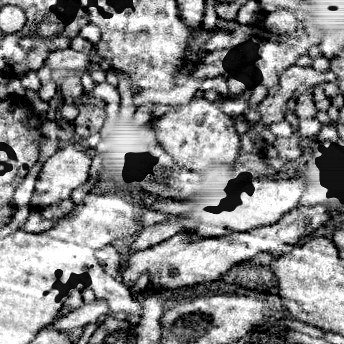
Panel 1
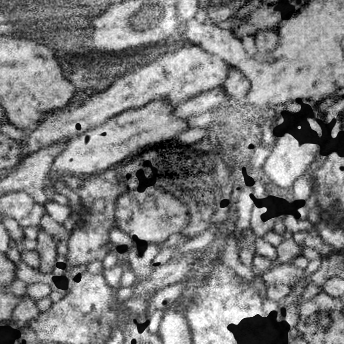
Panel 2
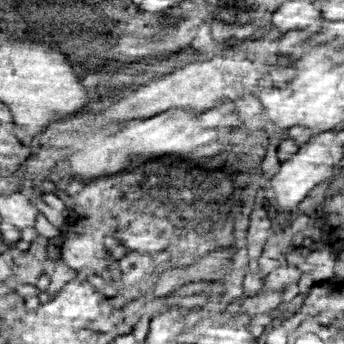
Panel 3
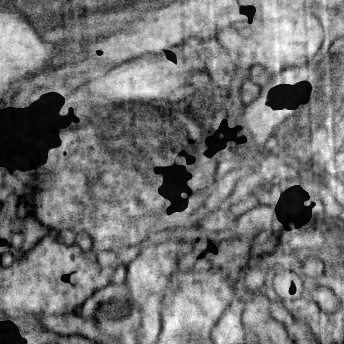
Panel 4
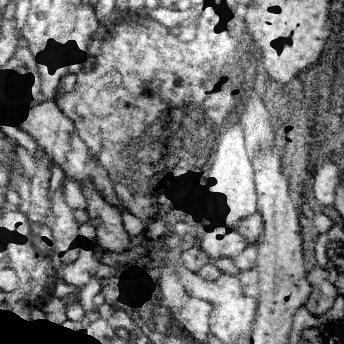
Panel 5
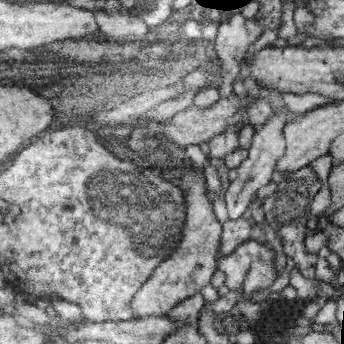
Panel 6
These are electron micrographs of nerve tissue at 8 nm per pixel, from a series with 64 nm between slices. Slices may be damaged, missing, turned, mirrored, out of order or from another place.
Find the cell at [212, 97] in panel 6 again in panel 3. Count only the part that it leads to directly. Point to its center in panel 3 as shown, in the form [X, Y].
[225, 113]

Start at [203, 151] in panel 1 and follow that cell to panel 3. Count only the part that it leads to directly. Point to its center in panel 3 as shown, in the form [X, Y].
[146, 234]

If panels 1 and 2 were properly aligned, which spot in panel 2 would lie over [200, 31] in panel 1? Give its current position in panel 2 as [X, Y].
[163, 317]

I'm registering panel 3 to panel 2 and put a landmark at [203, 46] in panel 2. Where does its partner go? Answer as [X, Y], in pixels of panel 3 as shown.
[215, 64]

